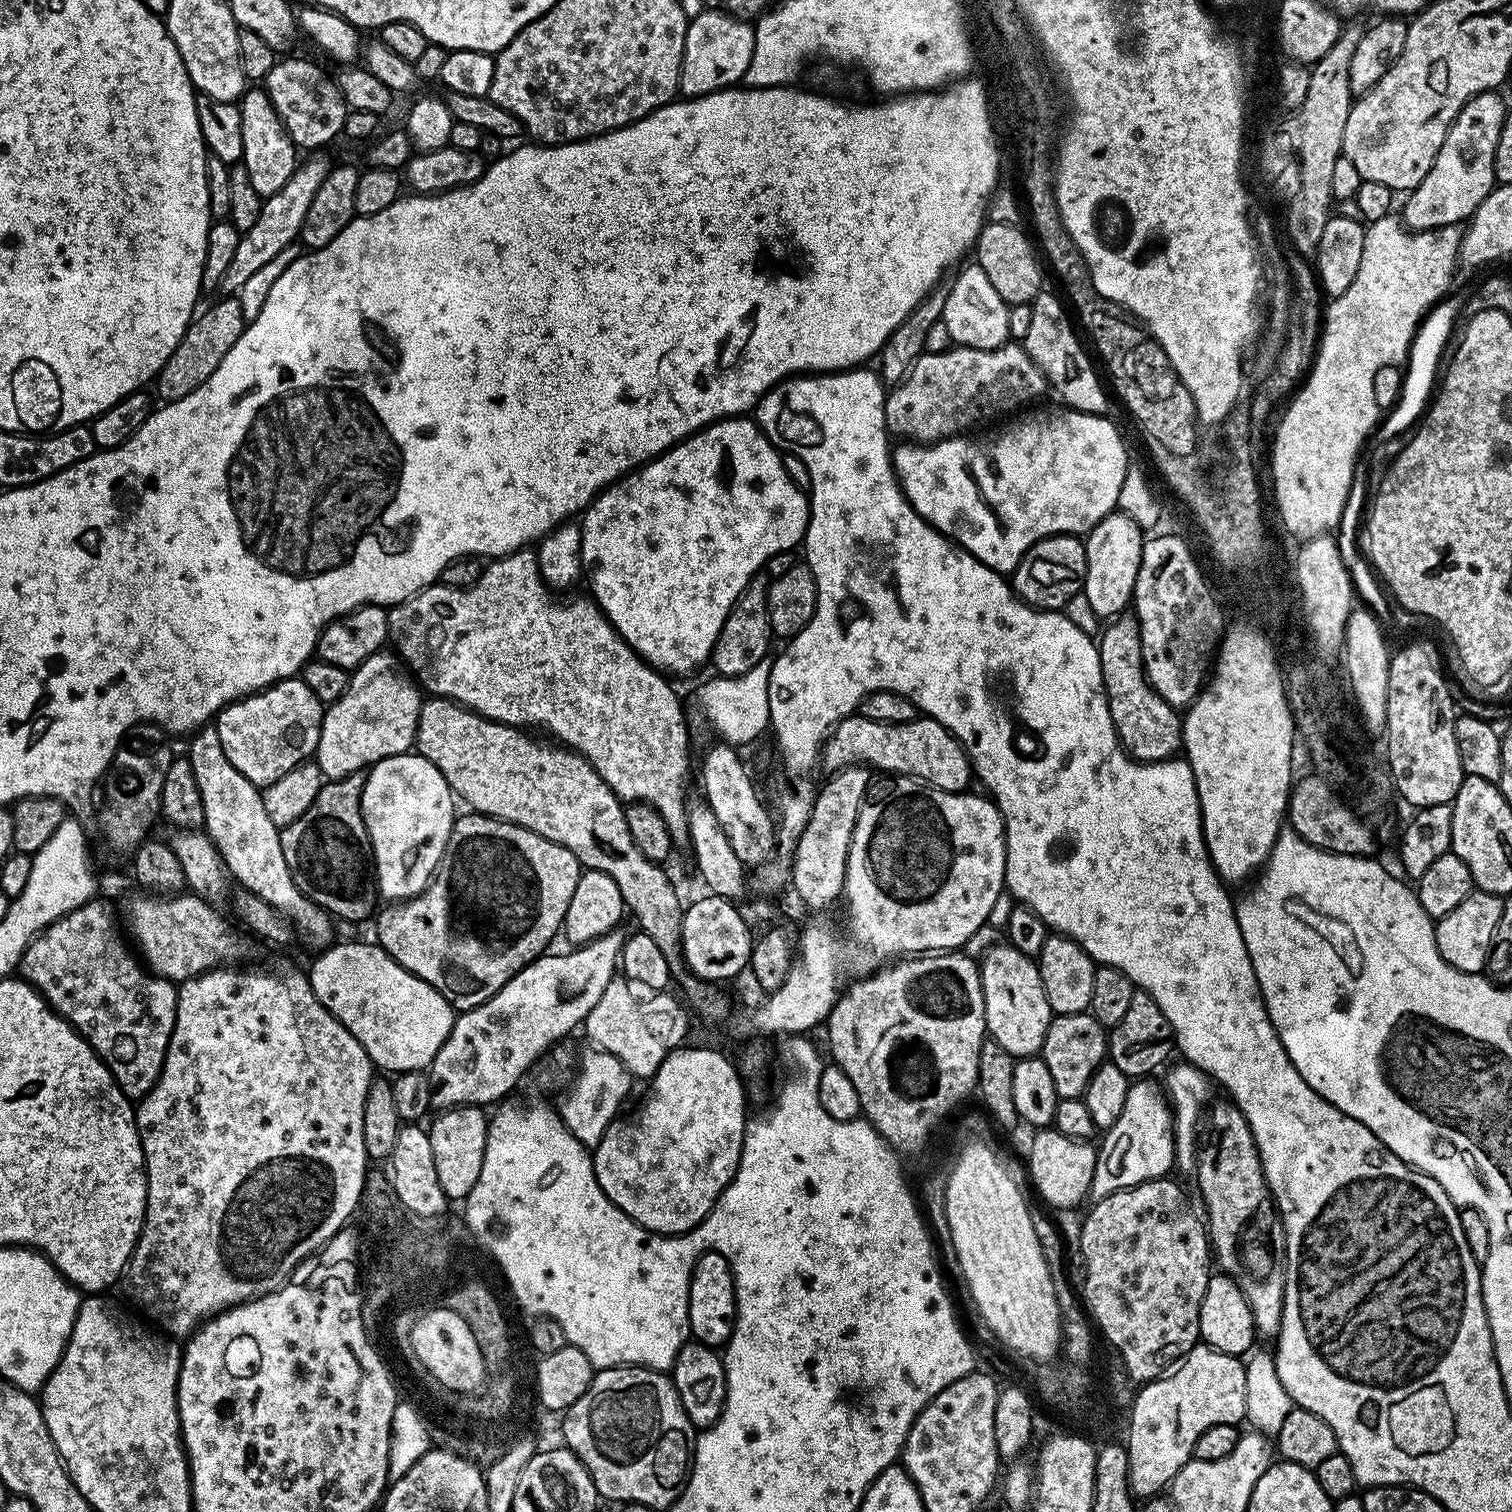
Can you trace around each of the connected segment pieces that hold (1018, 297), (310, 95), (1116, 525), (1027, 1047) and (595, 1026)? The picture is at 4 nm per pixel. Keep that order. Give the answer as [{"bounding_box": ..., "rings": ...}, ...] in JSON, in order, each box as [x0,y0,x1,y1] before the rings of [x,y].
[{"bounding_box":[974,222,1042,306],"rings":[[[988,222],[985,223],[974,245],[975,263],[979,264],[982,270],[986,270],[986,278],[990,278],[994,290],[998,290],[998,298],[1002,298],[1009,306],[1031,305],[1042,290],[1040,264],[1036,261],[1037,249],[1034,244],[1032,249],[1032,244],[1022,229],[1023,227],[1014,224]]]},{"bounding_box":[264,58,350,152],"rings":[[[306,58],[279,59],[264,81],[264,89],[283,122],[292,143],[308,152],[323,149],[324,145],[340,136],[350,111],[337,81],[314,62]]]},{"bounding_box":[1082,510,1145,618],"rings":[[[1113,510],[1087,533],[1084,549],[1088,569],[1082,594],[1090,602],[1090,608],[1094,610],[1096,616],[1115,618],[1131,605],[1145,539],[1142,529],[1126,513],[1119,510]]]},{"bounding_box":[979,942,1054,1057],"rings":[[[1001,942],[985,954],[979,965],[987,1035],[1014,1057],[1037,1055],[1043,1049],[1046,1030],[1054,1015],[1050,1002],[1046,1002],[1046,990],[1042,990],[1039,963],[1014,950],[1011,944]]]},{"bounding_box":[582,978,688,1078],"rings":[[[617,978],[606,986],[606,994],[598,998],[598,1006],[590,1010],[582,1025],[582,1032],[601,1052],[614,1054],[626,1066],[633,1078],[651,1078],[664,1059],[685,1043],[688,1016],[685,1005],[664,990],[653,990],[627,978]]]}]

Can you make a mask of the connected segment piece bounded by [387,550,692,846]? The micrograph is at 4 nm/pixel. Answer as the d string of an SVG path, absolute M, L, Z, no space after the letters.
M521 550L511 552L509 556L493 559L485 567L482 578L472 588L451 588L439 582L430 588L424 588L411 596L409 600L403 600L401 604L391 605L387 609L388 614L388 640L394 649L396 656L403 661L403 666L411 675L417 685L425 693L436 698L455 700L472 712L485 716L488 720L497 720L500 724L513 726L528 726L524 724L541 724L549 728L557 736L561 745L567 746L571 751L580 753L584 759L594 766L594 770L610 786L612 793L621 802L628 804L648 804L664 820L672 836L673 845L687 845L688 838L688 767L692 760L688 757L688 720L684 717L684 708L676 697L676 692L667 684L669 681L651 664L645 664L640 655L634 651L622 637L618 635L612 623L608 621L600 605L591 598L585 600L564 600L559 604L552 596L547 584L540 576L540 567L536 561L535 551Z

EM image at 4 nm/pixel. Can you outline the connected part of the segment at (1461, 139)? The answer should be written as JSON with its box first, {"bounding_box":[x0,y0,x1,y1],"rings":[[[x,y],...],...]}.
{"bounding_box":[1402,90,1506,232],"rings":[[[1495,90],[1471,96],[1454,118],[1430,172],[1417,188],[1407,193],[1402,220],[1411,231],[1430,232],[1451,224],[1463,225],[1497,187],[1494,150],[1498,146],[1498,134],[1502,134],[1506,111],[1500,94]]]}

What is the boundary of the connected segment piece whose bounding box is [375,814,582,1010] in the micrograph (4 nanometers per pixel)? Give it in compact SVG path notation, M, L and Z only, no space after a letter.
M479 814L467 815L457 815L456 821L452 823L450 842L446 842L446 850L442 854L440 865L436 868L436 873L432 876L426 891L414 900L406 900L395 906L384 906L388 908L381 907L375 917L375 920L377 919L377 937L375 936L375 939L380 947L385 948L407 972L422 978L422 982L426 982L434 990L438 990L438 993L444 995L456 1010L473 1008L486 1002L491 996L498 994L498 990L502 990L502 986L506 982L510 982L510 978L514 978L514 974L521 972L525 964L549 951L548 943L555 938L556 932L558 936L561 931L567 907L570 905L570 898L574 895L574 888L582 873L578 858L574 858L574 854L570 854L570 850L566 850L566 846L562 846L558 842L550 842L517 824L507 824L505 820L496 820L492 816Z

